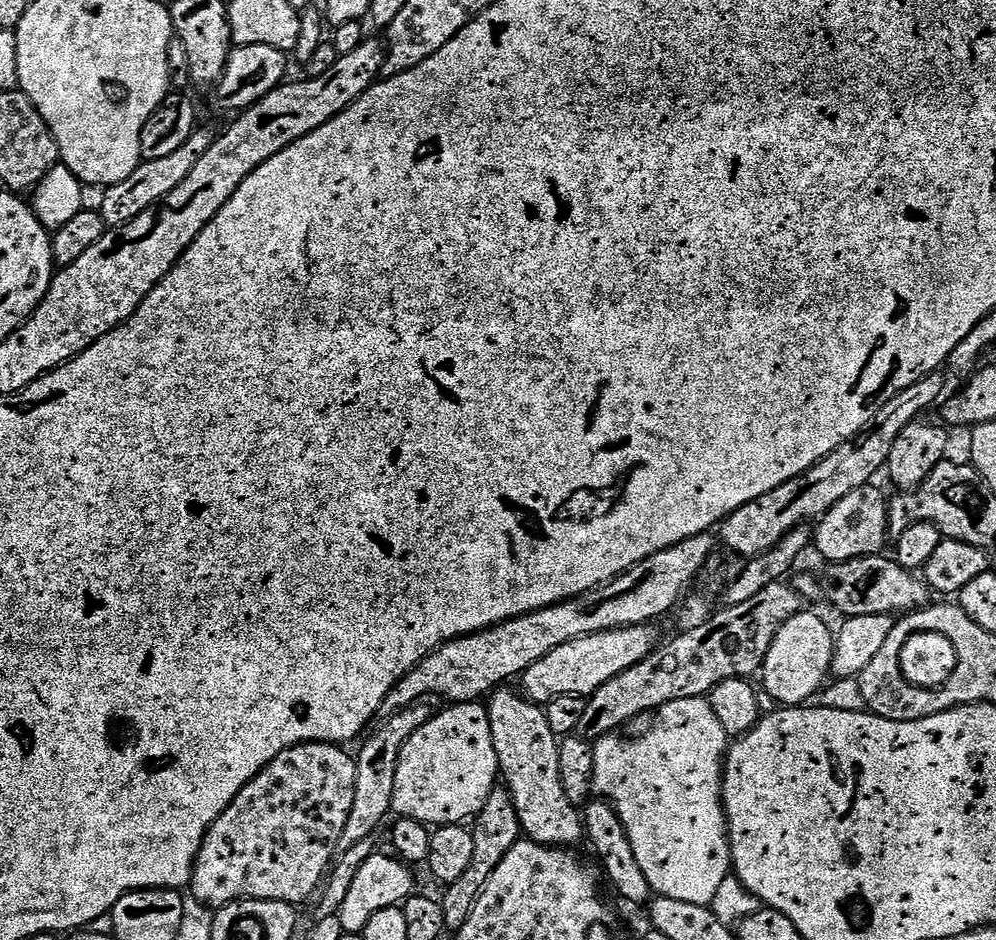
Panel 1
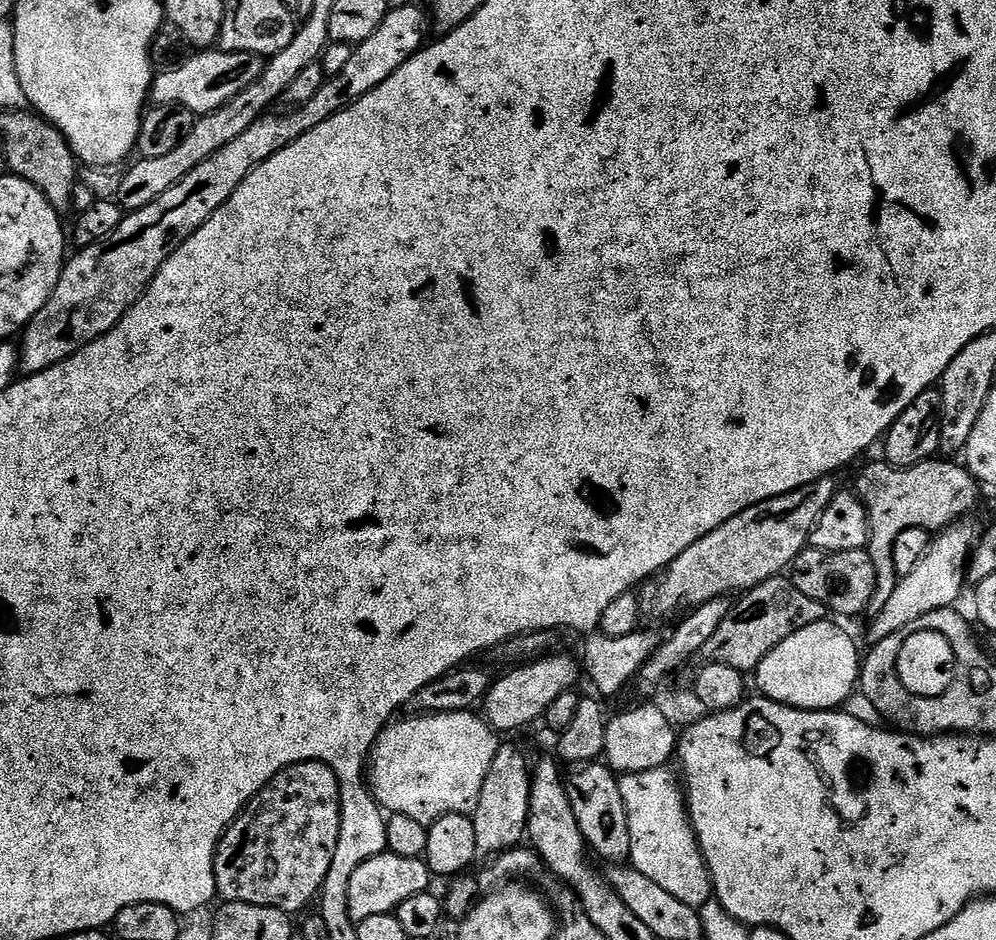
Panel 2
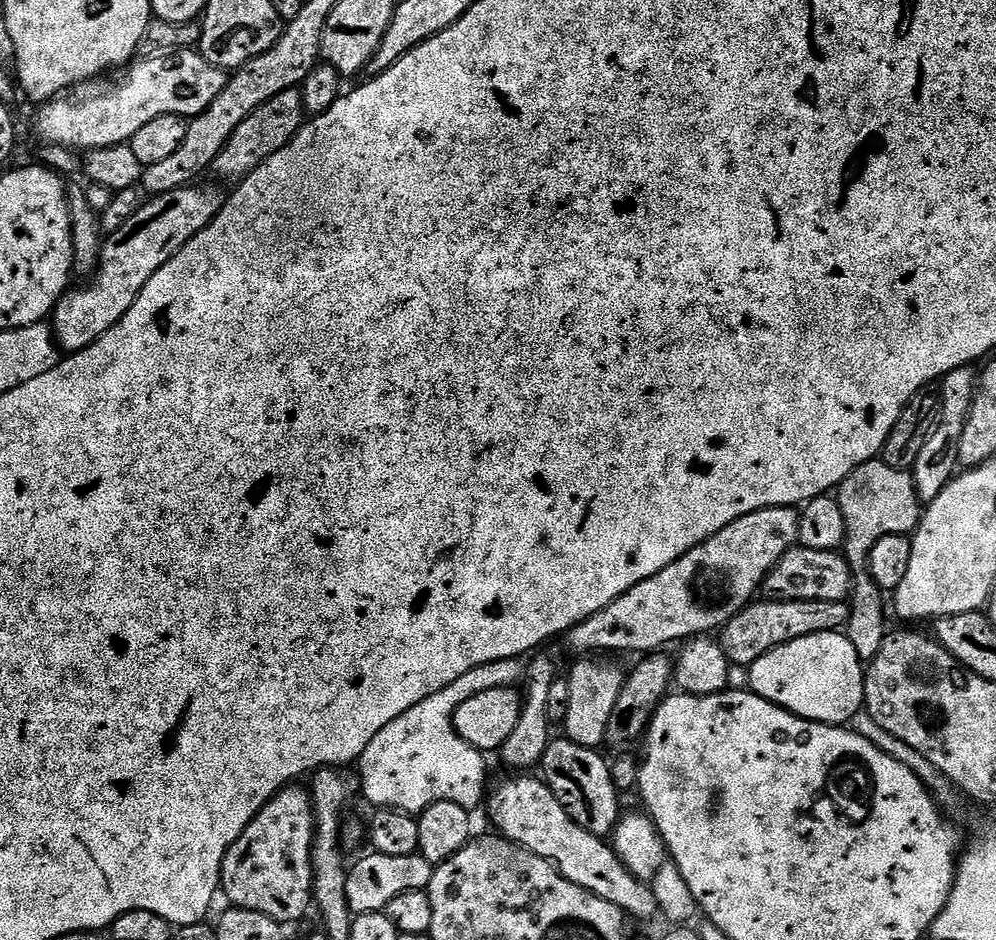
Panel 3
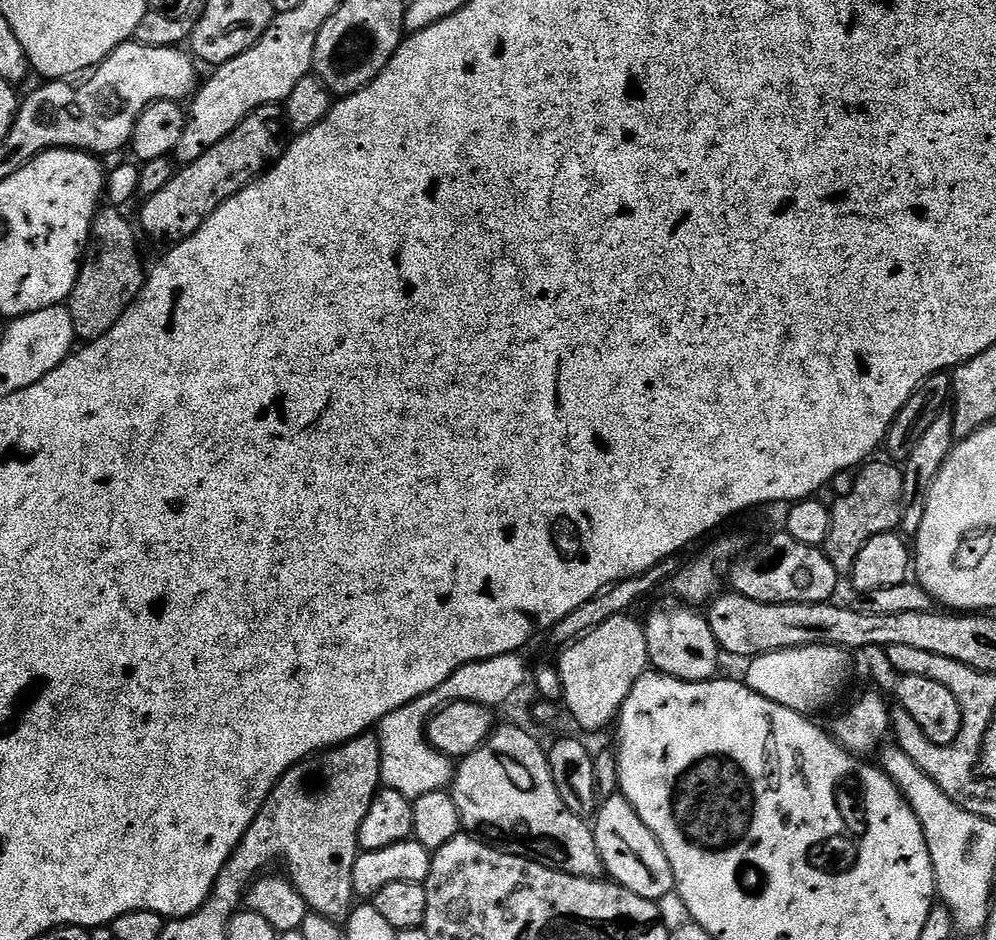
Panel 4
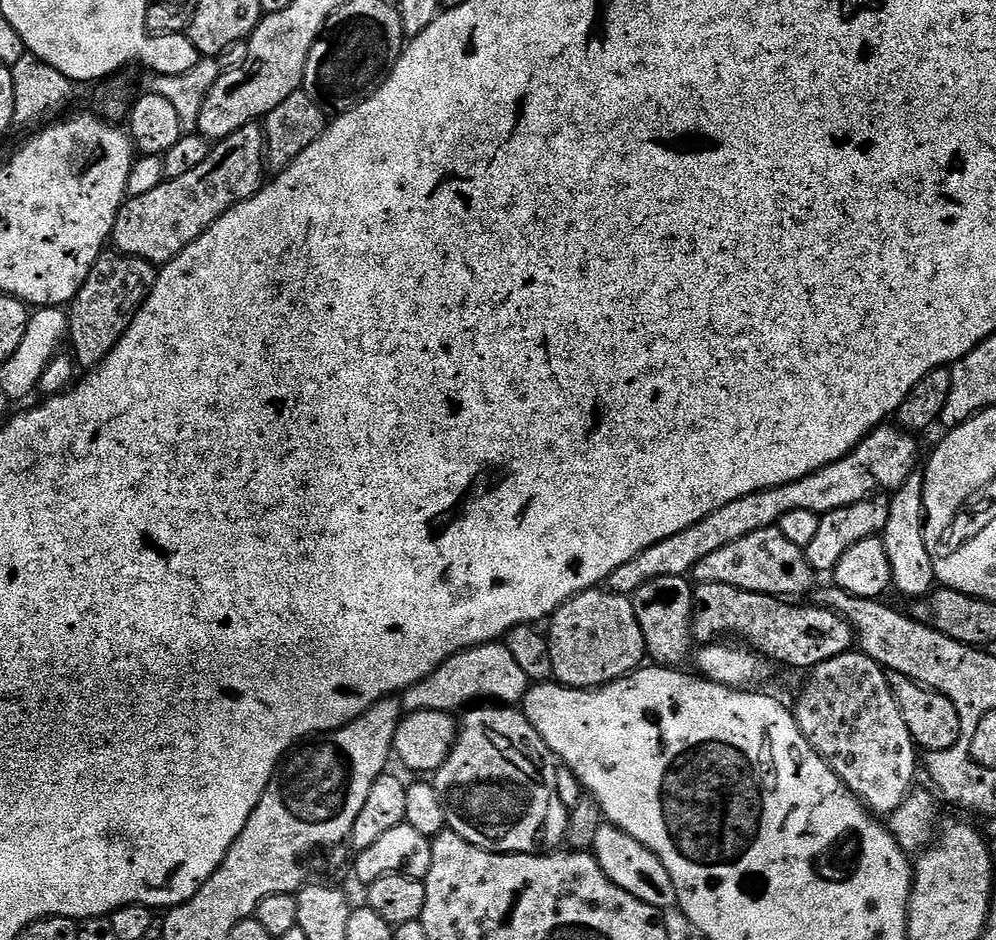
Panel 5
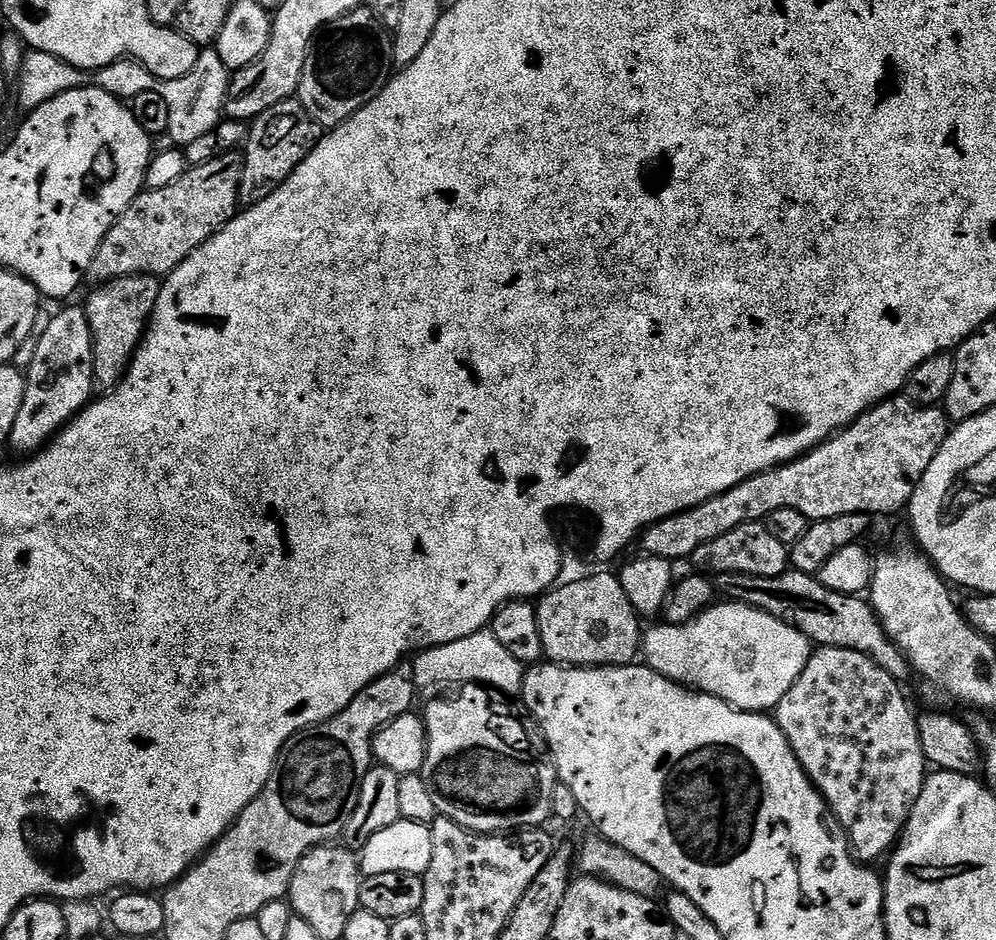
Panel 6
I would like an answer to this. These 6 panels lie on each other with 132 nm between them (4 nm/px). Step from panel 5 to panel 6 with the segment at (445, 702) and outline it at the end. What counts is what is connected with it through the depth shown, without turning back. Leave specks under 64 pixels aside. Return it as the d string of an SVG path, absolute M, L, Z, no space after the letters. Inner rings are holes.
M491 630L475 632L470 634L470 638L458 638L458 642L446 642L437 648L426 648L422 652L417 652L411 666L414 682L420 690L440 688L443 684L483 686L505 697L519 697L524 690L525 665L520 664L518 658L513 658L498 643L498 638L494 638Z

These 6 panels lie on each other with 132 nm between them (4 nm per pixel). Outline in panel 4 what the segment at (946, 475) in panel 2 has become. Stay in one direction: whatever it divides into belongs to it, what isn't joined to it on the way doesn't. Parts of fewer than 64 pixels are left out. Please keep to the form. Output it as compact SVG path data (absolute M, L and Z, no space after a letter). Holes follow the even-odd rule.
M869 459L855 473L850 491L844 496L836 496L836 504L831 505L830 532L826 534L826 542L822 547L834 570L841 574L851 573L858 550L862 550L870 538L880 532L895 532L900 528L904 473L891 459L876 459ZM861 648L858 656L864 659L864 664L868 667L868 672L872 675L872 680L876 684L885 684L892 691L891 699L895 701L899 708L906 710L910 718L917 724L918 730L926 734L930 742L938 746L950 746L958 738L962 728L961 708L958 698L942 686L942 682L927 680L921 676L911 676L905 672L897 672L896 667L890 662L887 651L883 648Z

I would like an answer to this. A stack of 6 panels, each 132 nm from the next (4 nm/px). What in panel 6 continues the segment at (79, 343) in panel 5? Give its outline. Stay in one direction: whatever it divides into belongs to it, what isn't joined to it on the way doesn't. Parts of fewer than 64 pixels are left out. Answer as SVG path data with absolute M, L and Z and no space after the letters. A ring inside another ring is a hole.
M123 276L95 287L84 302L94 346L94 384L101 393L114 392L132 365L132 357L157 305L160 285L161 281L155 276Z

